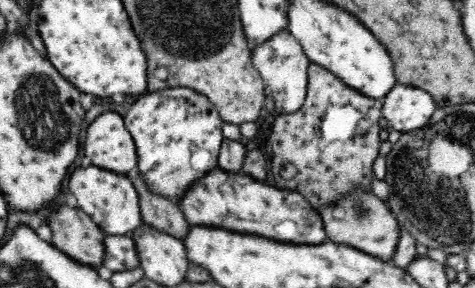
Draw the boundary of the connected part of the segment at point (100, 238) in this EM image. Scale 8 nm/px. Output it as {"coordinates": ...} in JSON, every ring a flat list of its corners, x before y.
{"coordinates":[[64,205,52,214,51,221,47,221,52,229,52,244,78,264,91,266,96,271,100,270,106,258,106,245,104,245,106,234,103,230,79,207,70,209,68,205]]}

